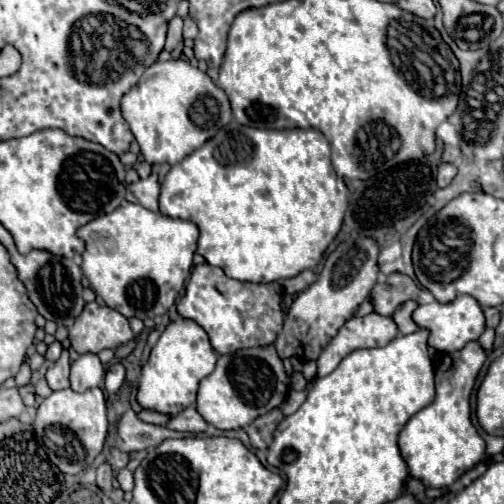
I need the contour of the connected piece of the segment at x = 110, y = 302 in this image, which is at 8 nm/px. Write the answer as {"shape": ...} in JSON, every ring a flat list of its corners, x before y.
{"shape":[[124,202,114,212,84,224,76,234,86,242,82,272,94,292,106,306,126,318,140,320,162,316,176,302,190,276,198,242,198,226,194,222,168,218,132,202]]}

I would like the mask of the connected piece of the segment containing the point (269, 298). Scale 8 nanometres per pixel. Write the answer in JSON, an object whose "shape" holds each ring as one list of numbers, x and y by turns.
{"shape":[[204,262,192,270,192,276,186,284,186,294,178,302,178,314,200,324,208,332,212,348,218,354,232,354,242,348,266,346,276,340,284,322,280,302,282,286,278,282,252,284,232,280,222,268]]}

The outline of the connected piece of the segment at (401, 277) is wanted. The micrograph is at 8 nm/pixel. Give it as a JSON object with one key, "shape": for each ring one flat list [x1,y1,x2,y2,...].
{"shape":[[394,272,394,274,388,274,382,282,378,282,372,288,370,302,376,314,392,316,394,310,406,300,418,300,418,294,420,294,420,288,414,284,410,276]]}

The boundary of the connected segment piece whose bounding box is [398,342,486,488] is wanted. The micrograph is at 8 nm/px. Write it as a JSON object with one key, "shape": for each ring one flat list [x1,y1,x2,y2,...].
{"shape":[[470,342,458,352,444,354,436,366,434,402,416,412,400,432,400,454,410,470,410,476,428,488,452,486,464,472,484,458,486,444,470,422,470,392,484,360,486,352,478,342]]}

